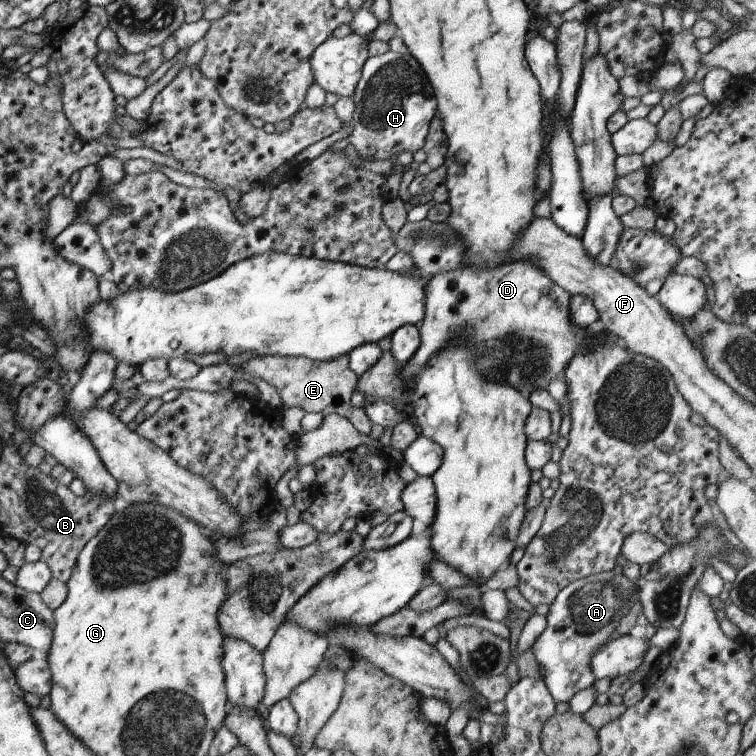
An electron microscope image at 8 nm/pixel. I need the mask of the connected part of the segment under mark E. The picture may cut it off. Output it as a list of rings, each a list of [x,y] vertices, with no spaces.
[[[265,355],[253,357],[239,366],[244,373],[259,378],[275,388],[281,399],[282,408],[299,406],[303,412],[317,412],[322,416],[335,413],[345,417],[359,434],[368,435],[371,425],[362,408],[351,406],[351,393],[355,391],[358,376],[351,372],[347,355],[328,361],[309,360],[305,357]]]

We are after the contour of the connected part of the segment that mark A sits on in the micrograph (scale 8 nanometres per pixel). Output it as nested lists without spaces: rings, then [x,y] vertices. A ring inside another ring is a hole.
[[[613,570],[589,574],[589,576],[579,578],[564,586],[548,606],[545,614],[546,627],[534,641],[531,654],[543,671],[541,679],[555,703],[567,702],[576,692],[592,686],[595,678],[591,674],[591,658],[595,656],[595,652],[601,650],[603,644],[613,640],[615,627],[619,620],[629,610],[638,608],[638,588],[635,588],[635,584],[635,579],[628,579],[621,572],[615,574]]]

